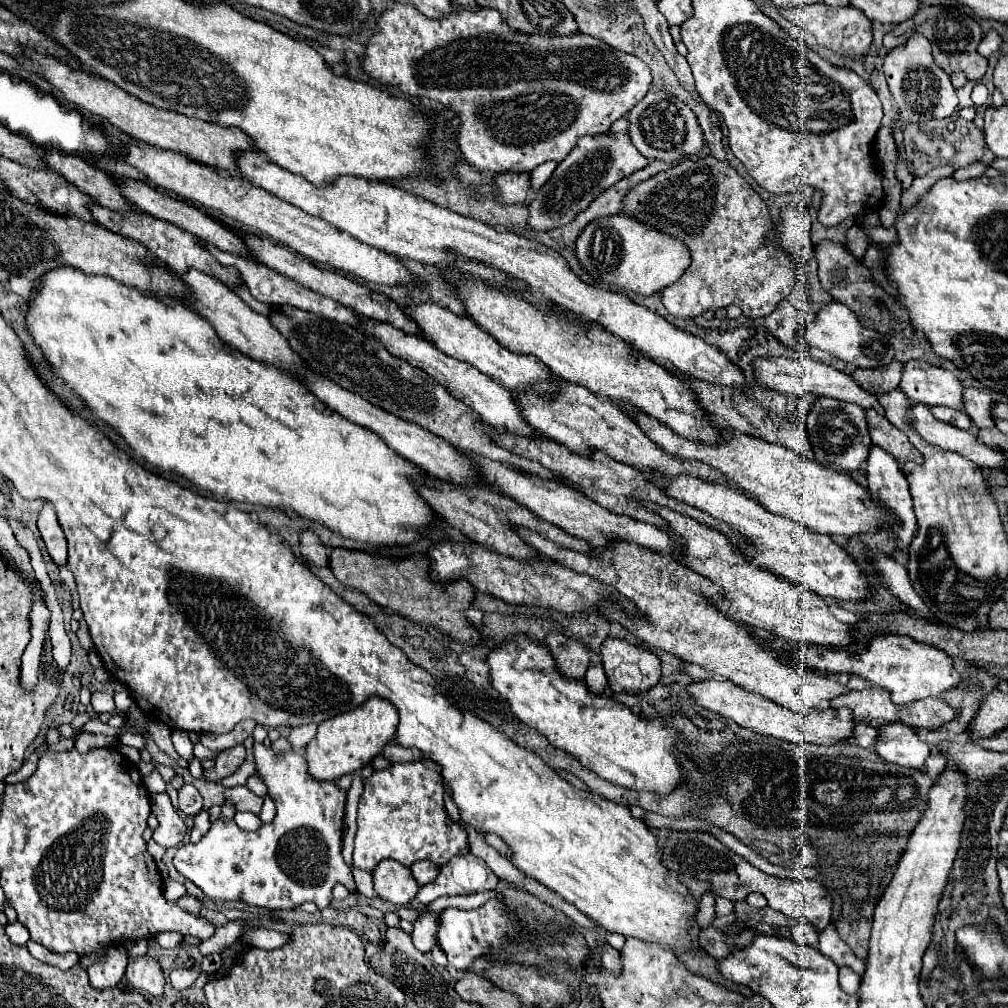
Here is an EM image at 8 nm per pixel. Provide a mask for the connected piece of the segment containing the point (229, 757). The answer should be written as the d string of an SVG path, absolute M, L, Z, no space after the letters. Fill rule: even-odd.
M238 745L238 747L232 747L228 751L222 751L218 757L216 757L216 765L212 769L206 769L204 771L204 779L206 781L212 781L212 783L218 783L222 781L224 777L232 775L246 759L246 747Z

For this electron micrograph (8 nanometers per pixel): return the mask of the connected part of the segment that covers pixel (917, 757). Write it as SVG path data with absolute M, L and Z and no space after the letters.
M900 721L880 725L880 729L882 737L878 737L878 741L874 743L878 757L902 767L924 767L924 761L930 755L930 747L916 737L914 729L906 727Z

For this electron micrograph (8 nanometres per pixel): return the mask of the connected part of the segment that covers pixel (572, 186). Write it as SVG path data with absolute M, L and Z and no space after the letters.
M604 133L594 137L582 137L574 151L558 163L552 177L536 191L534 201L528 203L528 227L532 231L550 231L560 225L570 223L578 211L586 209L598 193L604 189L610 189L610 185L618 183L622 177L628 177L630 173L642 169L648 165L648 159L638 153L638 149L630 143L626 133Z

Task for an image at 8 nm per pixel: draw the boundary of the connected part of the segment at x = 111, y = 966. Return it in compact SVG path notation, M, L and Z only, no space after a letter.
M116 945L110 947L106 961L102 963L94 963L88 967L88 975L90 975L90 985L94 989L108 989L108 987L116 987L124 973L126 973L126 965L128 965L128 957L124 953L124 947Z

